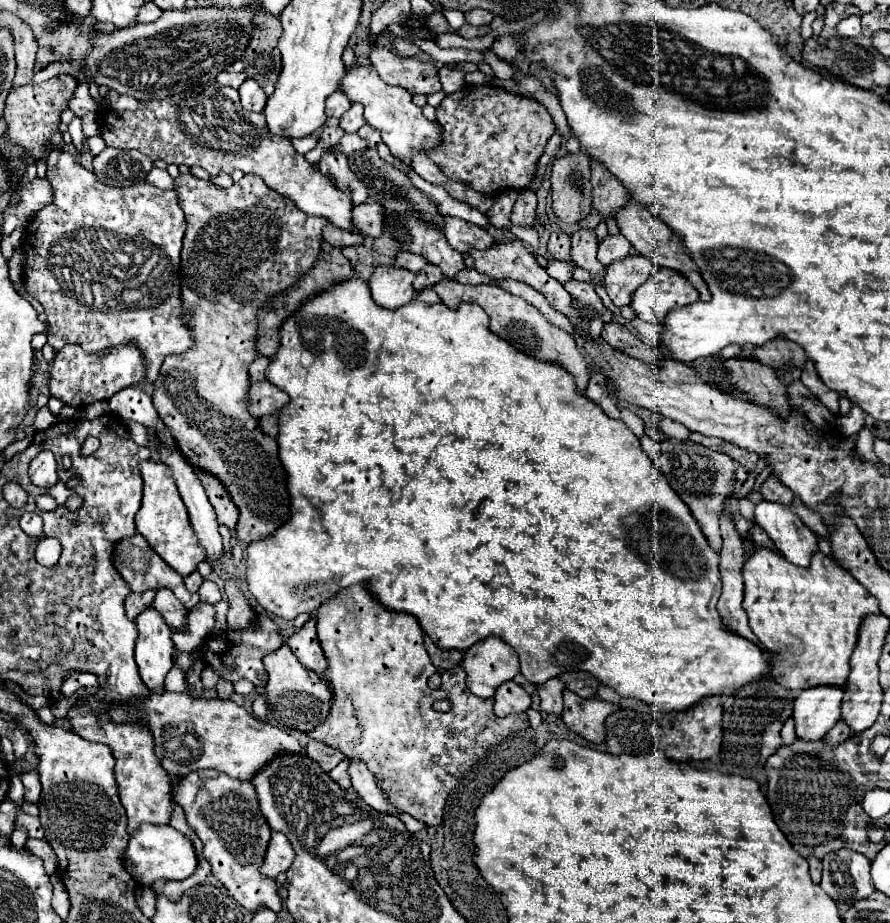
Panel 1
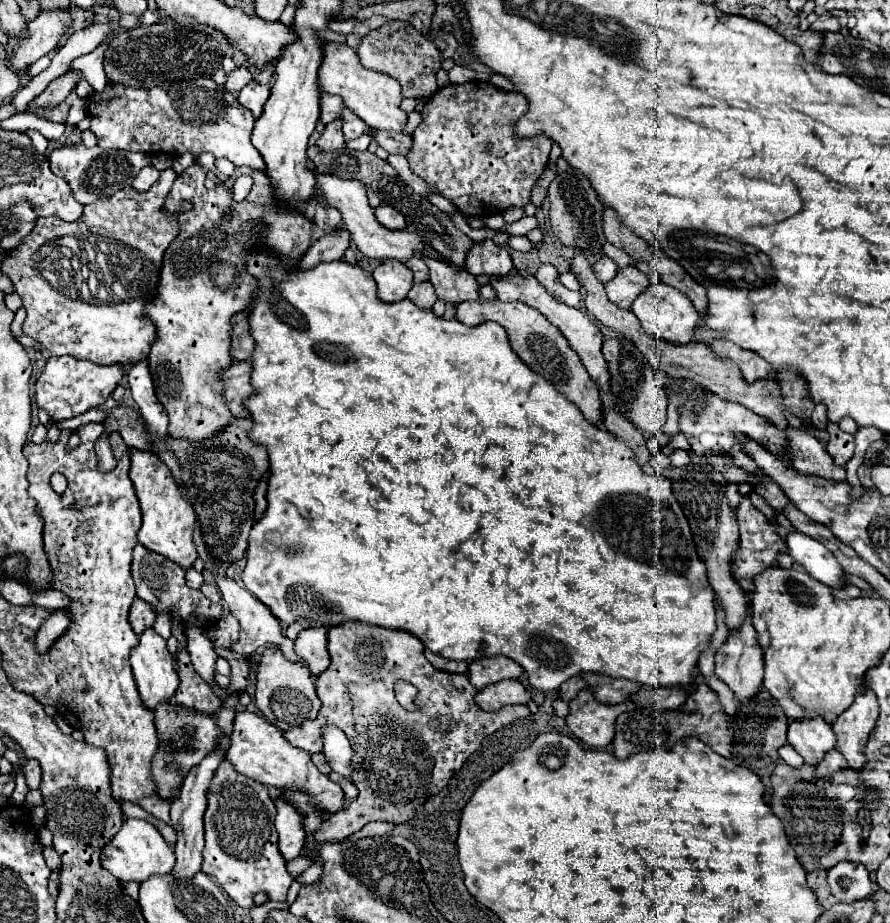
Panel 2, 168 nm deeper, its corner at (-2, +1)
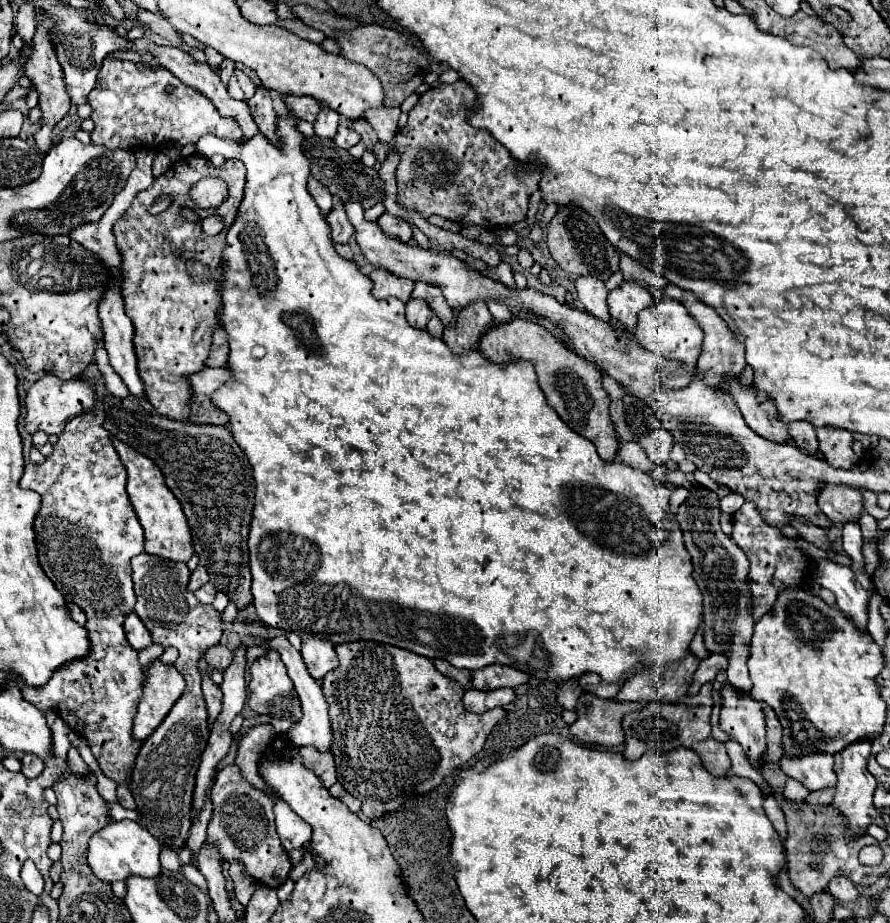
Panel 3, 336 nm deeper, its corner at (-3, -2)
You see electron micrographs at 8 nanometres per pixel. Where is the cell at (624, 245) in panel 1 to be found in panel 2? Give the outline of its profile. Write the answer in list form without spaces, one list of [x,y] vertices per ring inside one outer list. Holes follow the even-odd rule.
[[[602,256],[596,264],[592,264],[592,268],[594,268],[594,274],[598,276],[598,280],[602,284],[606,284],[608,280],[612,280],[616,276],[616,272],[618,272],[616,264],[610,258],[606,258],[606,256]]]

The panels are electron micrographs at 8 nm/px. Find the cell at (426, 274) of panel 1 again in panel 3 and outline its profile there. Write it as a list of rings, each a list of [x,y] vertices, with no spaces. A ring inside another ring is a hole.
[[[411,297],[407,301],[407,321],[413,325],[413,327],[425,327],[427,321],[431,319],[433,315],[433,309],[429,307],[427,301],[423,299],[415,299]]]

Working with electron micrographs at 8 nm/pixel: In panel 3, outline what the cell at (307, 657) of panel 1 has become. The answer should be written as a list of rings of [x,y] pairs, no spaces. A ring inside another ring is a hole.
[[[307,639],[301,645],[303,661],[315,679],[323,679],[327,671],[335,669],[339,659],[329,639]]]

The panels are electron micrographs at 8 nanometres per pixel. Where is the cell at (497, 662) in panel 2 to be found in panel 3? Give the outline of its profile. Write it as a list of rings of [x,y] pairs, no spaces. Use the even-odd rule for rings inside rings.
[[[487,665],[483,669],[473,671],[473,687],[475,689],[499,689],[499,687],[517,687],[529,679],[527,673],[517,671],[507,665]]]

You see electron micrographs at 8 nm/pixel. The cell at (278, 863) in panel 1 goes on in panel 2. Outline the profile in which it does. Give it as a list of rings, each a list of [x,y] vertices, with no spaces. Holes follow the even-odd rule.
[[[268,788],[270,798],[276,804],[276,830],[278,830],[278,846],[280,852],[286,860],[292,860],[296,856],[300,856],[304,844],[306,844],[306,832],[302,832],[302,816],[298,816],[298,812],[294,812],[292,804],[286,804],[286,800],[282,800],[282,788]]]

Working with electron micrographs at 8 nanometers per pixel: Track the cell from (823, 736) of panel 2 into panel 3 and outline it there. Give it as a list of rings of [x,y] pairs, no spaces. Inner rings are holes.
[[[817,751],[817,753],[809,753],[809,755],[801,755],[801,757],[783,755],[781,769],[789,777],[801,781],[809,791],[831,787],[837,783],[831,753]]]

